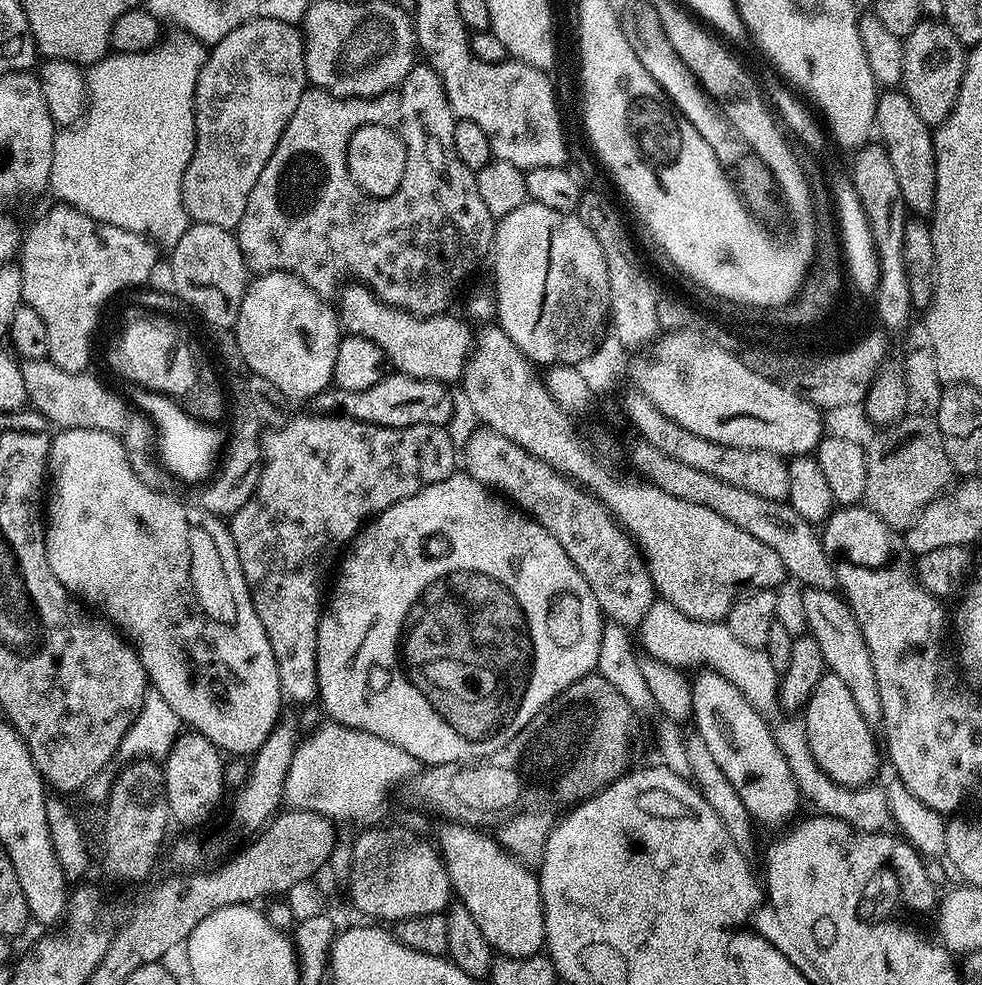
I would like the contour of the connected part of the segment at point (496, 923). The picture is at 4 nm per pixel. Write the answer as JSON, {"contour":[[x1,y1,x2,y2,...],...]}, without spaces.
{"contour":[[444,822,439,825,440,844,438,851,448,872,448,881,452,884,455,899,478,922,482,938,501,956,534,956,545,947,544,939,544,903,540,898,540,882,537,873,529,865,518,860,499,843,496,838,487,836,487,831,476,826]]}

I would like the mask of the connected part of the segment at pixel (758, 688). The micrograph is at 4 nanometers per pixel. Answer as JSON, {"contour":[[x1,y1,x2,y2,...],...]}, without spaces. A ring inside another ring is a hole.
{"contour":[[657,599,656,603,650,606,650,610,646,610,646,618,642,618,638,626,639,632,639,647,644,647,643,651,658,662,666,662,681,670,696,668,695,670,704,669,722,674,734,686,740,688,740,693,760,713,777,711,781,673,774,670,774,662,770,662,764,649,746,646,739,638,734,638,734,633,729,630,727,623,695,620,682,614,678,606]]}

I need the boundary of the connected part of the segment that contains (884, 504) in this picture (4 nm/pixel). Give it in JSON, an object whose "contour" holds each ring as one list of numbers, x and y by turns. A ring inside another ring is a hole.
{"contour":[[905,414,896,423,877,431,880,433,866,448,866,494,863,503,894,530,907,528,931,500,951,485,948,483,954,477,954,469,935,419,931,415,912,415]]}

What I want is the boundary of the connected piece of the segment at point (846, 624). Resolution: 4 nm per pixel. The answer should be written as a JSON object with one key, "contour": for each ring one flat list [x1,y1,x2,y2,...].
{"contour":[[804,588,802,594,804,597,801,598,800,604,804,607,807,631,822,649,825,669,831,675,842,678,842,682,846,682,862,718,866,718,870,725,879,725,882,721,882,698,878,695,878,678,874,674,874,662,870,658,866,638,862,638,862,630,854,618,852,607,843,595,836,592]]}

